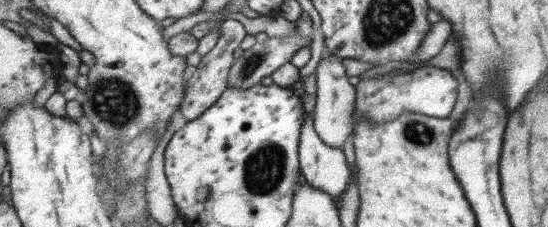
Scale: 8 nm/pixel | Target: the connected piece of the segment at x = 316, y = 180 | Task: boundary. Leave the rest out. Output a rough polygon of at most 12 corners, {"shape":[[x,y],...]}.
{"shape":[[304,118],[301,169],[310,186],[340,198],[350,164]]}

